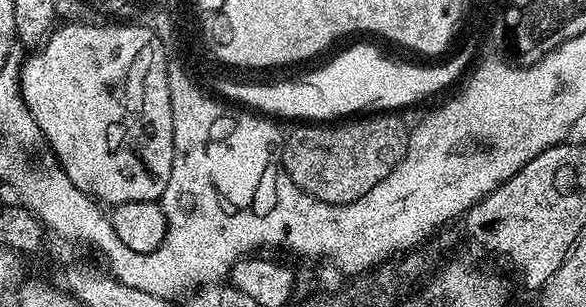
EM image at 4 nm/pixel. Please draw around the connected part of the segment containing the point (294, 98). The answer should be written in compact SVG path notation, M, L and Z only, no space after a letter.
M354 49L353 53L346 53L340 61L333 62L325 73L317 73L317 81L313 81L313 85L281 85L281 89L233 89L232 100L237 103L242 101L245 104L242 106L265 115L282 113L285 117L301 117L297 119L312 119L321 123L326 119L345 119L360 114L365 111L360 109L368 105L378 105L381 111L397 111L400 105L413 105L439 92L444 85L452 86L457 81L453 73L461 77L465 72L461 61L454 61L451 57L442 60L438 69L425 69L425 73L421 73L421 69L397 69L397 65L381 61L373 49Z

